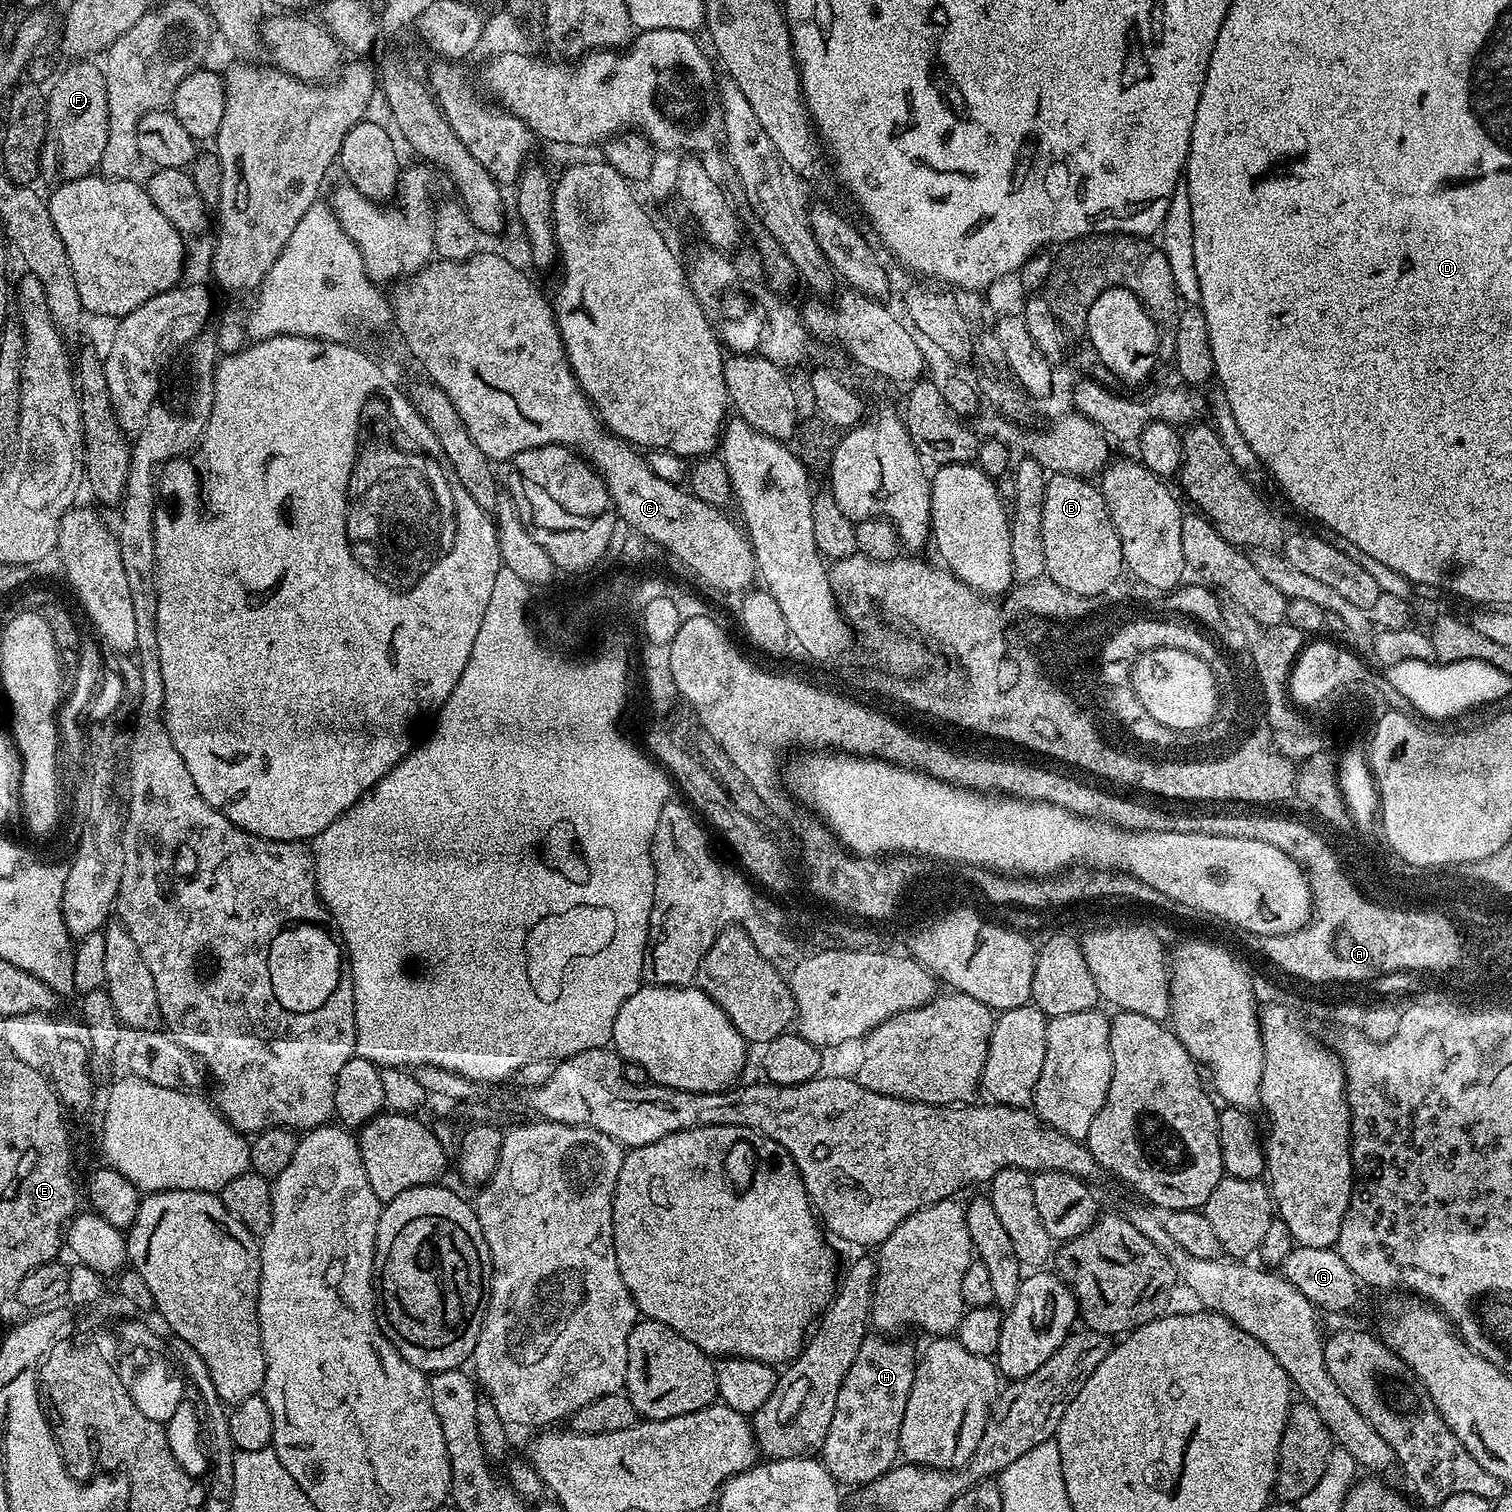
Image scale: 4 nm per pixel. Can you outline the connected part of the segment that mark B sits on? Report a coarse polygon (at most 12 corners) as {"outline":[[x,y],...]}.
{"outline":[[1056,474],[1042,502],[1047,579],[1082,576],[1119,566],[1104,493]]}

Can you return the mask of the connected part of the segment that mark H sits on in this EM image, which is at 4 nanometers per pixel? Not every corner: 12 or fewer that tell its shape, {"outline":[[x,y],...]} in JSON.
{"outline":[[869,1335],[836,1389],[822,1463],[867,1486],[900,1456],[918,1352]]}

